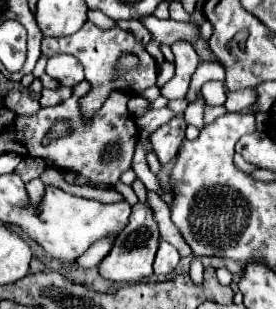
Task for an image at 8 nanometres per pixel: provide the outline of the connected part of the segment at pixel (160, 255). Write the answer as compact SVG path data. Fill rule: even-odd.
M162 239L160 245L158 245L156 261L154 261L154 275L168 275L168 273L172 273L176 269L178 261L180 261L180 255L178 255L176 247Z

